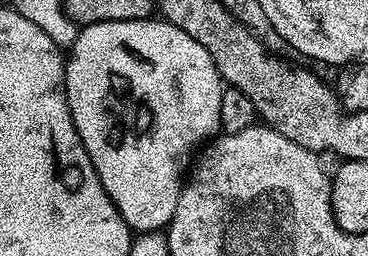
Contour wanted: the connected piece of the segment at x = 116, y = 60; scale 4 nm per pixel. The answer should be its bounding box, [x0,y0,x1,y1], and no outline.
[65,19,223,234]

